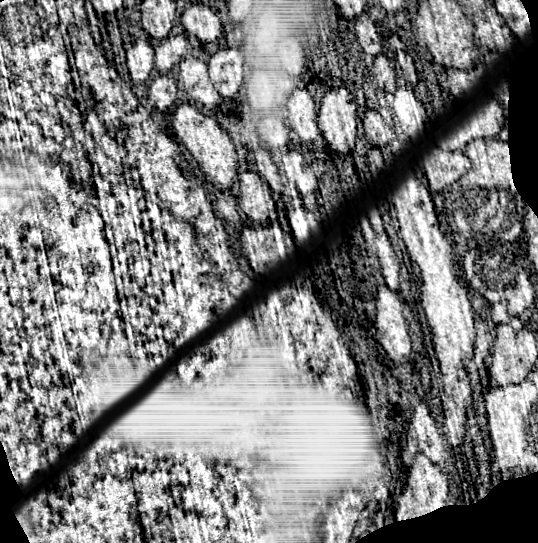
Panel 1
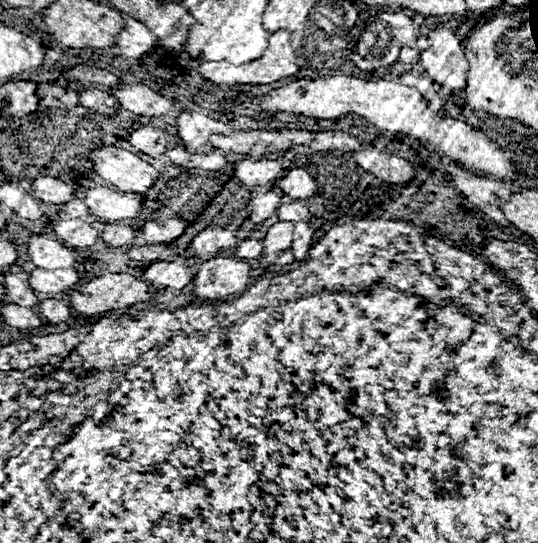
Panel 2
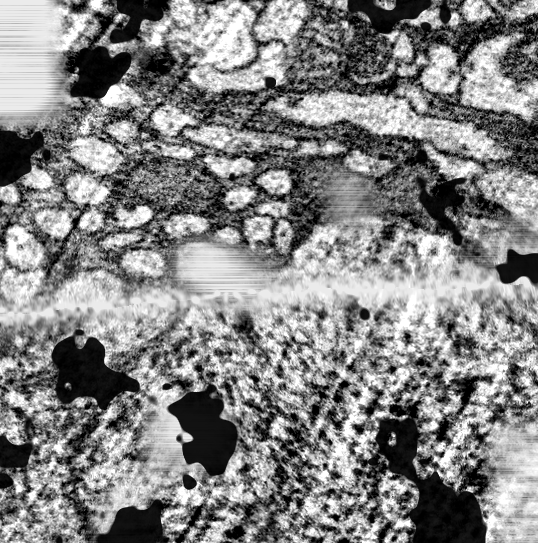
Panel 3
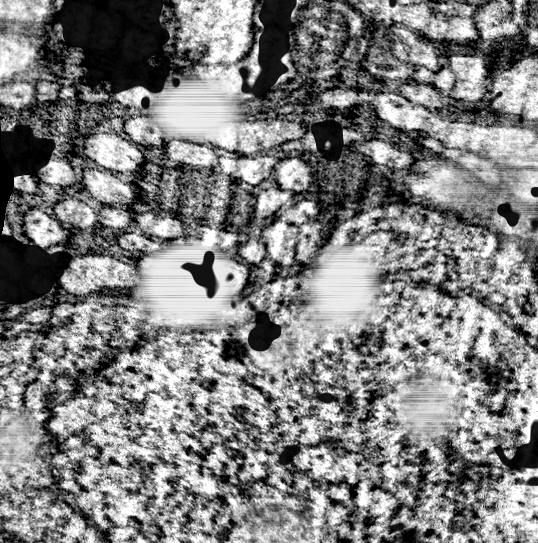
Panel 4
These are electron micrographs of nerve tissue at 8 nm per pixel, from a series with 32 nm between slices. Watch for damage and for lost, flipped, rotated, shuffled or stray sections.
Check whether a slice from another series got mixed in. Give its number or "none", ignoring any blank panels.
none

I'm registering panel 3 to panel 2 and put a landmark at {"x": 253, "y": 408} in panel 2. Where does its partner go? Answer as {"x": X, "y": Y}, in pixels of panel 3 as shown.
{"x": 273, "y": 399}

